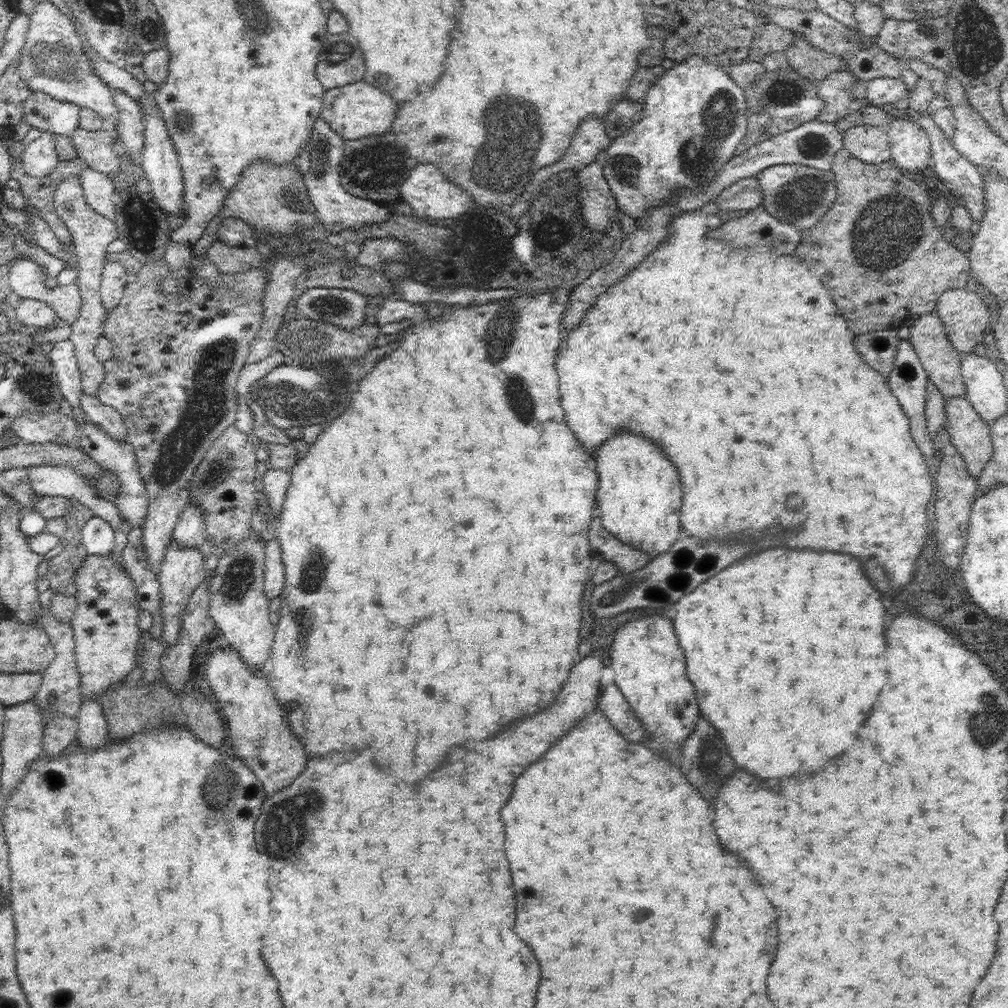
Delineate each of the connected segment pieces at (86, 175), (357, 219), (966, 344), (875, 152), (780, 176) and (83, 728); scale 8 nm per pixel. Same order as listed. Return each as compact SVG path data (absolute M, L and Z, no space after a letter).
M87 167L80 174L79 182L83 188L86 203L96 214L109 218L116 223L116 200L114 182L107 174Z
M320 114L314 123L307 143L294 160L298 169L304 174L304 183L306 183L312 204L319 214L319 219L323 223L324 229L330 232L338 232L342 229L358 231L365 224L384 222L390 216L388 208L381 207L373 200L352 196L341 185L339 164L344 156L344 141L335 130L330 128Z
M967 287L949 288L938 299L937 312L946 327L948 340L959 353L972 352L978 343L986 343L989 340L986 336L993 320L985 294L974 292L974 289L971 291Z
M871 125L853 126L843 134L843 141L850 156L864 162L892 161L886 129Z
M778 164L759 173L757 181L764 193L763 207L768 214L793 224L800 232L816 226L836 199L836 184L832 170L820 171L803 164Z
M87 698L78 715L79 730L76 742L81 748L102 748L110 741L107 720L96 698Z

